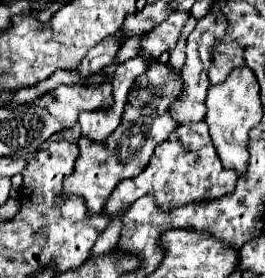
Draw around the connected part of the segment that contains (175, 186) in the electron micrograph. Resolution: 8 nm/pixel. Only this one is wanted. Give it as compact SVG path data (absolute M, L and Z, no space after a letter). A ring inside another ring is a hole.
M204 121L188 123L188 125L172 131L172 135L156 147L150 163L146 165L146 169L142 173L138 173L132 179L124 179L114 189L114 193L110 195L110 199L104 207L104 213L108 213L110 219L114 219L122 207L132 205L138 197L144 197L144 195L154 195L156 205L160 205L166 211L194 203L194 201L218 199L218 197L234 191L236 179L238 179L236 171L222 167L220 157L208 135L208 125Z

